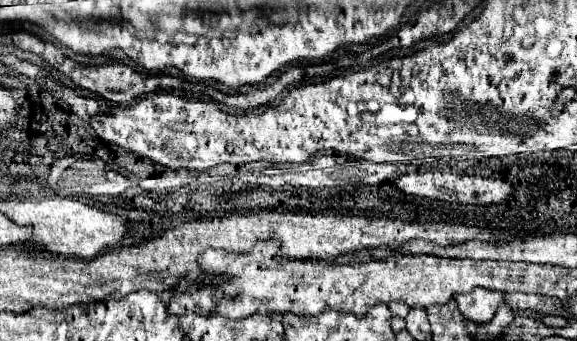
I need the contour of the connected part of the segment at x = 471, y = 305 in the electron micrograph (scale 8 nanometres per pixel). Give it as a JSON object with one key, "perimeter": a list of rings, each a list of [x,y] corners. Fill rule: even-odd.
{"perimeter":[[[478,288],[472,294],[458,296],[458,308],[460,308],[462,316],[468,322],[480,322],[480,324],[484,324],[484,322],[488,322],[494,316],[496,308],[504,302],[502,296],[504,296],[502,292]]]}

